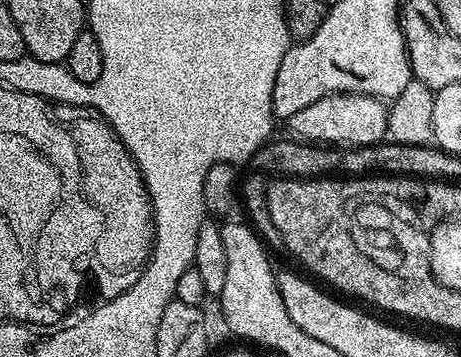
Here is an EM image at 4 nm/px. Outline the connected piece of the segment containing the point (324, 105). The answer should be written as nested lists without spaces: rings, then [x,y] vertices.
[[[329,94],[292,115],[288,120],[291,130],[289,133],[310,144],[370,146],[387,137],[387,109],[387,103],[383,99],[367,94]]]

